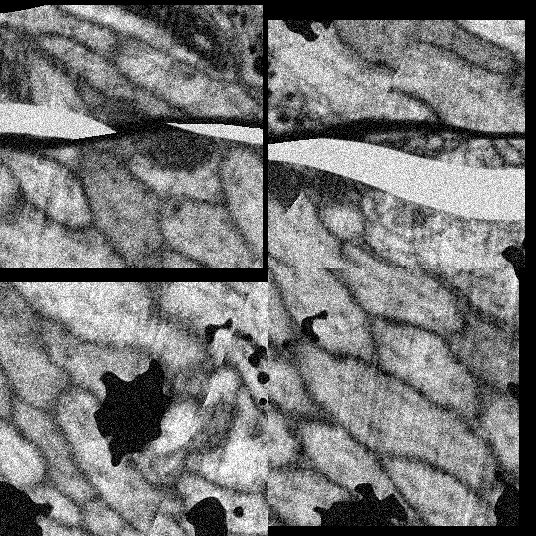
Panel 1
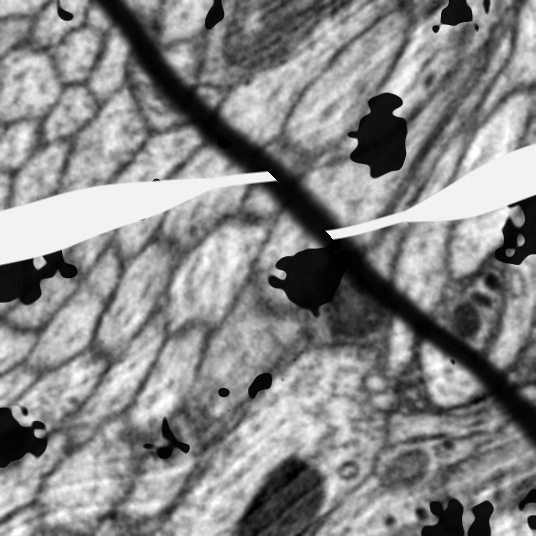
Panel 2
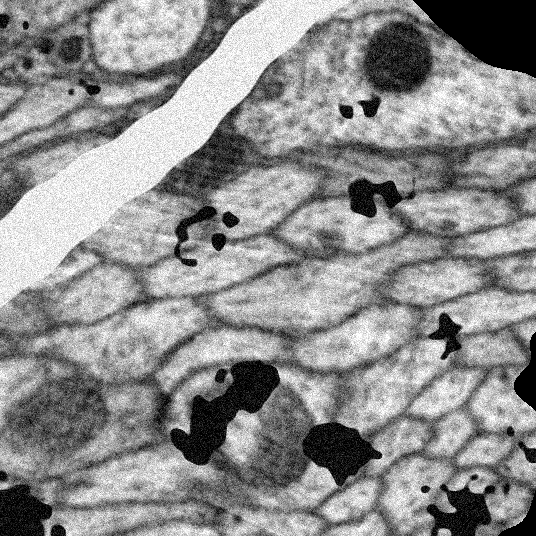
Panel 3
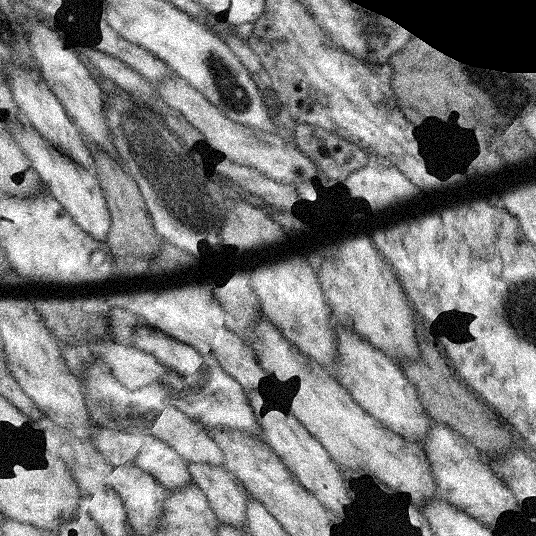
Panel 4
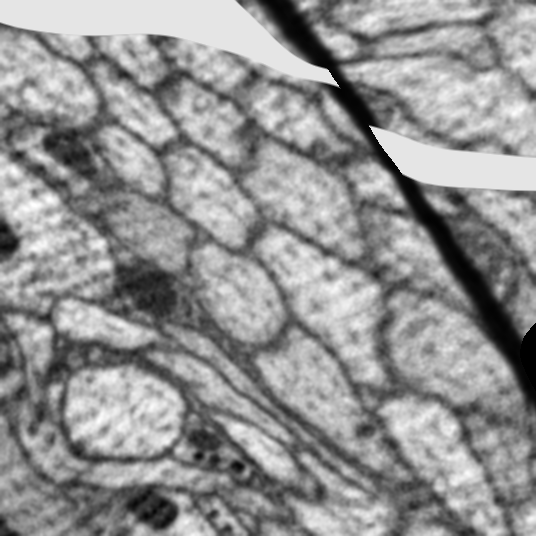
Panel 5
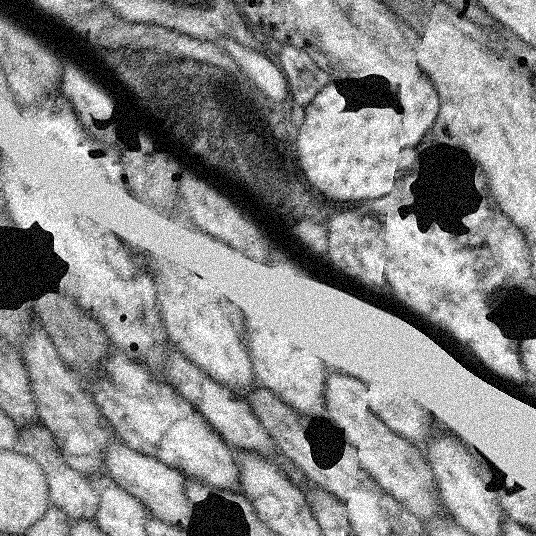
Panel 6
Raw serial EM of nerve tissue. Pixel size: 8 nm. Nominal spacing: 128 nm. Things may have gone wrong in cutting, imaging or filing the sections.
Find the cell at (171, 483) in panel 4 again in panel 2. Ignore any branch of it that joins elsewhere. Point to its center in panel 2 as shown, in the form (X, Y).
(73, 62)

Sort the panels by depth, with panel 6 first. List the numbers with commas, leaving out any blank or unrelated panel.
6, 1, 4, 3, 2, 5

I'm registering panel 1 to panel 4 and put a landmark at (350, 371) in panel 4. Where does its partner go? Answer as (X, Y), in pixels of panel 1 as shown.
(363, 333)

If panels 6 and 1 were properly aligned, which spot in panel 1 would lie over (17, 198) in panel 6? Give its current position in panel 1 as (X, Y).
(50, 301)

